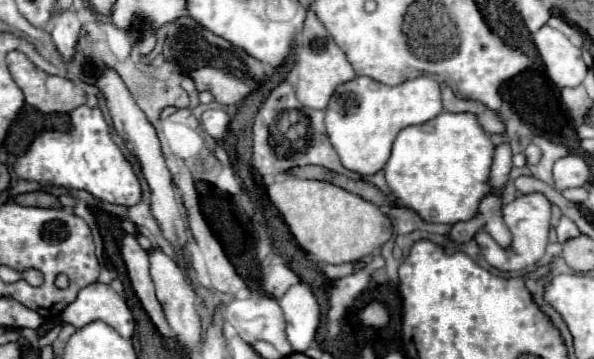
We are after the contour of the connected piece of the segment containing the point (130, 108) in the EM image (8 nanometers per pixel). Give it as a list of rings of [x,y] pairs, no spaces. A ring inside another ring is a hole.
[[[105,70],[103,76],[97,80],[97,86],[101,90],[101,96],[107,100],[107,108],[111,112],[111,118],[113,118],[113,124],[115,124],[115,130],[119,132],[119,136],[127,142],[127,148],[139,158],[141,162],[141,170],[143,170],[143,176],[151,188],[151,210],[153,210],[153,216],[155,220],[159,222],[161,230],[163,230],[163,236],[173,244],[173,248],[179,248],[187,242],[185,238],[185,226],[183,226],[183,218],[179,214],[179,206],[175,202],[175,194],[173,194],[173,178],[167,170],[167,164],[165,164],[165,158],[161,154],[161,148],[159,148],[159,140],[157,140],[157,134],[155,134],[155,128],[149,124],[149,120],[145,118],[145,114],[139,110],[139,106],[135,104],[131,92],[127,90],[127,86],[123,84],[123,80],[119,78],[117,72],[113,70]]]

